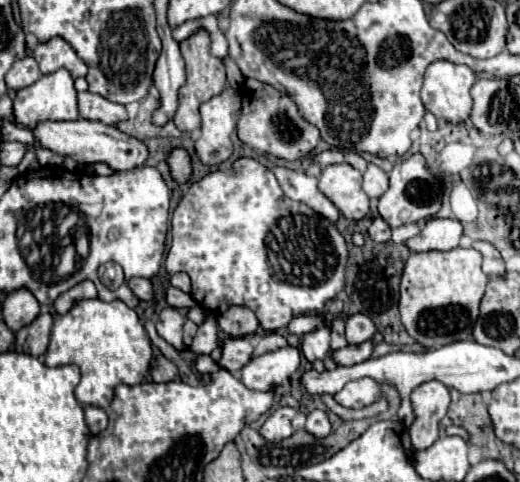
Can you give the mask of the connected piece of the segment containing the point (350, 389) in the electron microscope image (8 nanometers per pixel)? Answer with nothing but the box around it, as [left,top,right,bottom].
[335,378,381,408]

